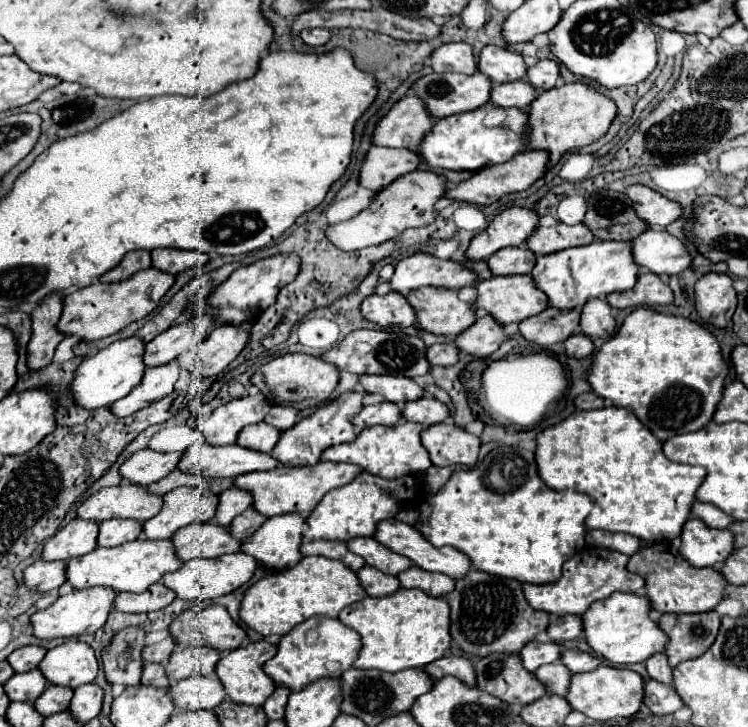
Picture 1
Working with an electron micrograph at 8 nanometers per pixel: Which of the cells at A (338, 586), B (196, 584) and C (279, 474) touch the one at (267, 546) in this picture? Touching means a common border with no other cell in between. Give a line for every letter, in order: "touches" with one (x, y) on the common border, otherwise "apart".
A: touches (287, 567)
B: touches (249, 556)
C: touches (287, 513)

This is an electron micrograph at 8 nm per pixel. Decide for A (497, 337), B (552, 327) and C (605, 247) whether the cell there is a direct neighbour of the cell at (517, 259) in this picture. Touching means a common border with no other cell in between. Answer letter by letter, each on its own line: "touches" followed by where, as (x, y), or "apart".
A: apart
B: apart
C: touches (533, 265)

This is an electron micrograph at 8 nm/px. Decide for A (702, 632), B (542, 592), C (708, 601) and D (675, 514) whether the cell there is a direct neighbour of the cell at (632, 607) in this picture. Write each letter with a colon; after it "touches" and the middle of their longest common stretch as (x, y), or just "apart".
A: touches (665, 634)
B: touches (609, 596)
C: touches (647, 599)
D: apart

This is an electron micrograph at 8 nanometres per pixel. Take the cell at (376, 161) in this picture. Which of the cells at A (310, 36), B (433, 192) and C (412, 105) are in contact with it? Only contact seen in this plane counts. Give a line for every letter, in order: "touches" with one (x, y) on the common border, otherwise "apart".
A: apart
B: touches (400, 177)
C: touches (395, 147)

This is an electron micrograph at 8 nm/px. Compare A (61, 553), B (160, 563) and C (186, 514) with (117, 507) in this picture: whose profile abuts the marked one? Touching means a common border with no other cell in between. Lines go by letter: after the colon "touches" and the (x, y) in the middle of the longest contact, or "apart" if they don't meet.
A: touches (88, 520)
B: apart
C: touches (158, 512)

